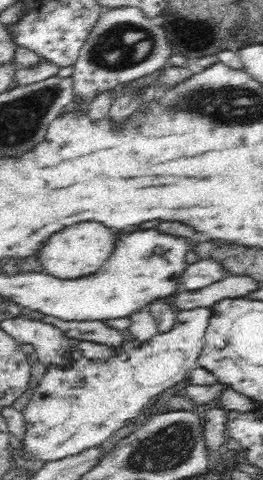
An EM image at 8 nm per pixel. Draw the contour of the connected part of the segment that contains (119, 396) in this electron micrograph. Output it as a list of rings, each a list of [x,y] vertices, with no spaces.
[[[199,308],[187,311],[178,311],[178,324],[173,332],[157,334],[151,340],[141,344],[130,352],[123,352],[114,357],[104,359],[87,358],[85,350],[76,348],[84,340],[71,339],[71,350],[65,364],[46,363],[45,373],[35,388],[31,391],[31,398],[22,414],[25,420],[22,437],[19,438],[19,454],[25,462],[57,462],[69,456],[79,454],[88,448],[103,444],[115,432],[125,428],[133,418],[139,416],[149,400],[161,394],[166,388],[181,382],[188,377],[190,371],[198,365],[204,348],[205,336],[209,320],[210,308]]]

